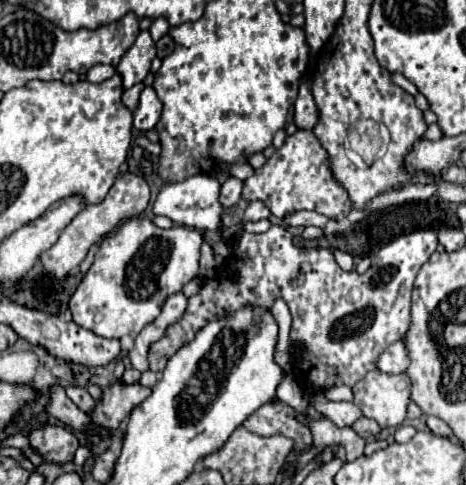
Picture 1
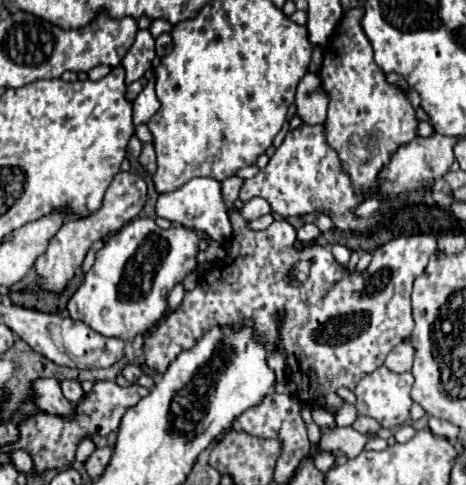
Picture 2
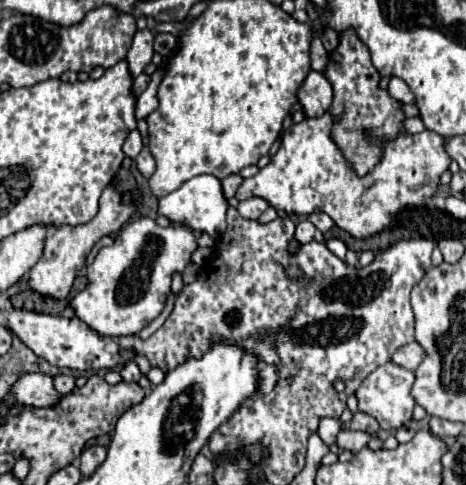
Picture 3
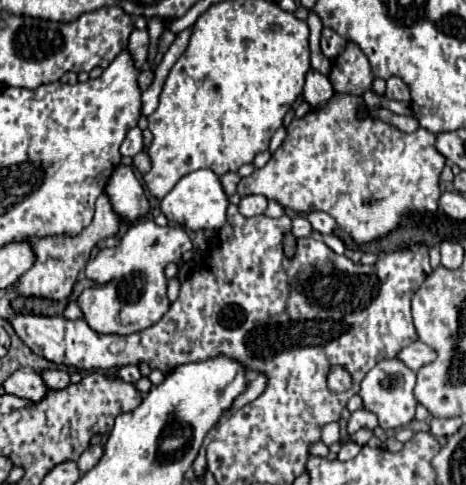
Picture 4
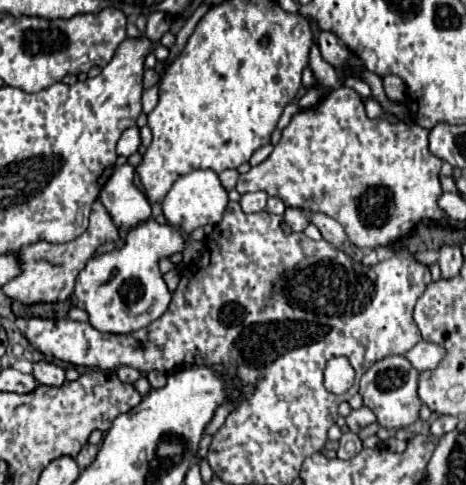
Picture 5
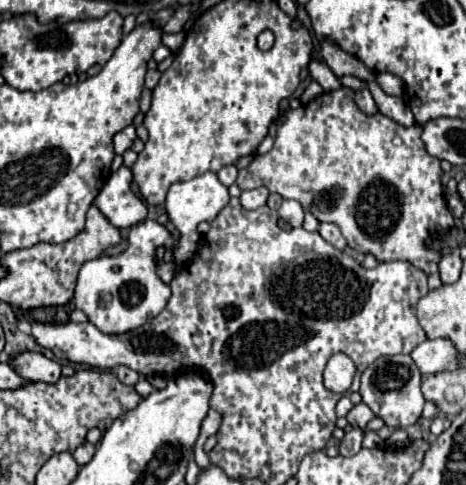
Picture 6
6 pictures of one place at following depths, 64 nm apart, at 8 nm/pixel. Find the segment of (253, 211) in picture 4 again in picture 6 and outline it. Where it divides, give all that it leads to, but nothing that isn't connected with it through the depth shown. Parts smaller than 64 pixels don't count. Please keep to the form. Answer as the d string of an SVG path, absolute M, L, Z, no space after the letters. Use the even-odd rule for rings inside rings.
M254 188L254 190L244 190L242 196L240 196L240 202L246 210L254 210L254 208L260 208L266 204L266 198L268 198L268 188Z

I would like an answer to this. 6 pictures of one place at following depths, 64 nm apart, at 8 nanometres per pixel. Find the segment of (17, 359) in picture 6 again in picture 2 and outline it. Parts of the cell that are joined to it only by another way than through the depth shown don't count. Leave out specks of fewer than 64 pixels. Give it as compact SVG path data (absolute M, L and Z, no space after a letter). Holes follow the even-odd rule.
M62 380L60 382L60 388L62 388L62 394L72 402L72 404L78 404L84 396L84 390L80 386L80 382L76 380Z

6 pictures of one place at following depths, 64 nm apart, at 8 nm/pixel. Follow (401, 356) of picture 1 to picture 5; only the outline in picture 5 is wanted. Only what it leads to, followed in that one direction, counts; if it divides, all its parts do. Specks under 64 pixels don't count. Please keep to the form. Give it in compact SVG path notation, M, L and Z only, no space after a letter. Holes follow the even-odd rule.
M422 340L404 356L414 364L414 368L418 372L424 372L424 370L432 370L432 368L436 368L436 364L440 364L440 360L444 358L444 348L440 348L440 344Z

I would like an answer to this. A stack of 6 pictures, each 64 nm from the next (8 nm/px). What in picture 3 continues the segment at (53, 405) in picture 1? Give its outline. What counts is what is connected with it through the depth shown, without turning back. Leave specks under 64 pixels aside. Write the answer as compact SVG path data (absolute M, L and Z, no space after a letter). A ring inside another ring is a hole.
M36 372L22 374L12 384L12 394L18 398L18 402L26 406L36 406L36 408L52 406L60 398L60 394L52 386L52 378L46 374L36 374Z

